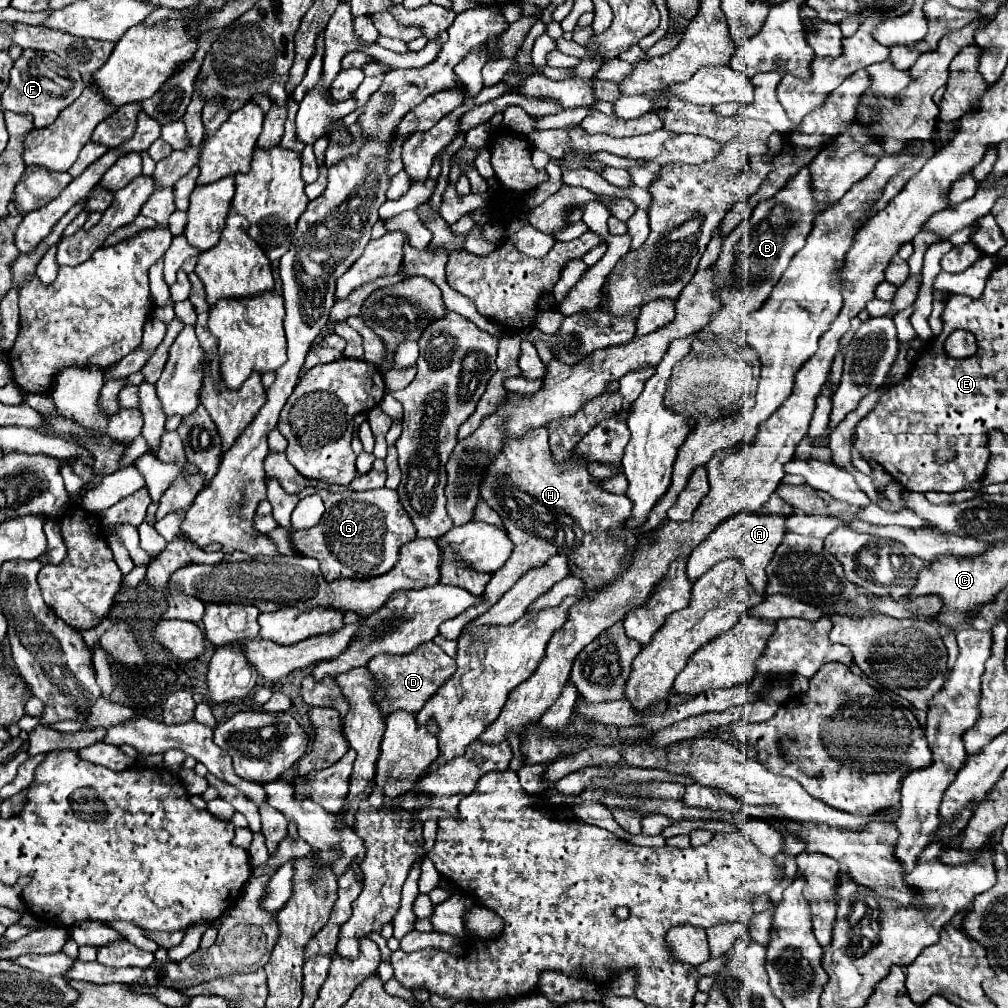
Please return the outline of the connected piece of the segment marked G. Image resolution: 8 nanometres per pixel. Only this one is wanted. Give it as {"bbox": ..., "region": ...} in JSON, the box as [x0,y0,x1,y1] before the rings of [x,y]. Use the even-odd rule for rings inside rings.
{"bbox":[265,477,417,581],"region":[[[267,477],[265,485],[267,485],[267,501],[273,507],[271,515],[281,527],[289,527],[291,511],[303,497],[311,493],[321,495],[325,503],[325,513],[321,521],[305,531],[295,531],[293,539],[301,555],[313,557],[321,563],[323,577],[329,581],[343,577],[353,577],[353,579],[379,577],[395,567],[395,563],[399,561],[399,549],[417,537],[413,531],[413,523],[409,515],[405,515],[399,495],[393,489],[383,487],[363,493],[351,493],[351,491],[331,493],[317,487],[305,487],[299,495],[289,495],[281,489],[277,479]]]}

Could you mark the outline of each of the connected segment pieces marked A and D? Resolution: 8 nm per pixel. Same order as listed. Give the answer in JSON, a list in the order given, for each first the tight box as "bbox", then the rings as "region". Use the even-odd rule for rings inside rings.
[{"bbox":[687,495,795,593],"region":[[[773,495],[761,509],[757,509],[753,513],[743,511],[743,513],[737,513],[737,515],[729,517],[703,543],[699,543],[699,547],[693,549],[693,553],[689,555],[689,561],[687,561],[689,579],[697,581],[715,563],[719,563],[723,559],[729,559],[729,557],[737,557],[745,563],[745,571],[747,571],[747,577],[749,577],[753,589],[757,593],[765,593],[765,587],[767,587],[765,567],[771,563],[775,549],[783,543],[783,539],[787,535],[785,521],[793,515],[793,511],[795,509],[789,503],[785,503],[783,499]]]},{"bbox":[367,643,457,715],"region":[[[423,643],[413,655],[379,655],[367,667],[371,675],[381,683],[381,687],[373,695],[373,703],[381,709],[381,713],[389,715],[393,711],[405,709],[411,713],[419,713],[427,699],[435,695],[435,691],[455,673],[457,663],[449,655],[445,655],[435,643]]]}]

